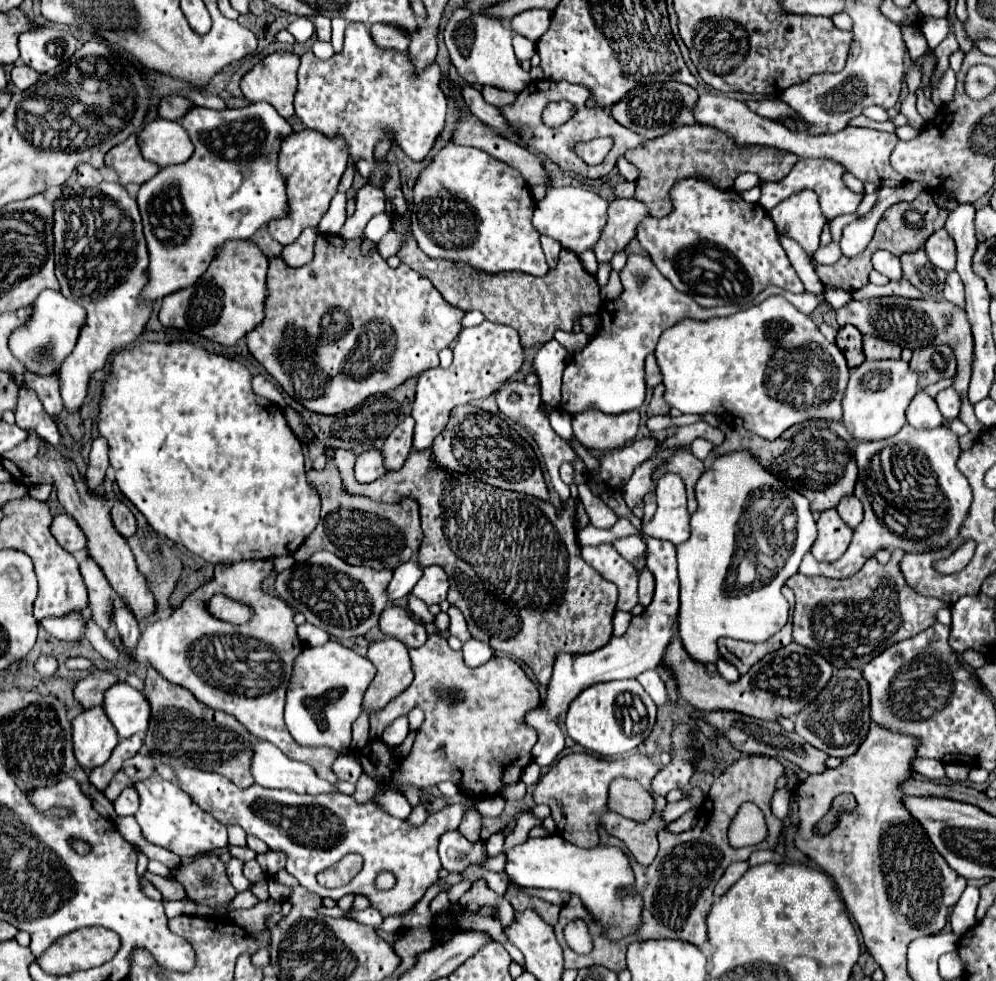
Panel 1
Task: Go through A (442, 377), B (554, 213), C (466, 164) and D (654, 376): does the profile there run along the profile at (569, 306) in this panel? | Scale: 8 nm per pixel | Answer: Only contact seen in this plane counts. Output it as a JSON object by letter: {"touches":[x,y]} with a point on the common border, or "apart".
{"A":{"touches":[508,325]},"B":{"touches":[571,251]},"C":{"touches":[474,270]},"D":"apart"}

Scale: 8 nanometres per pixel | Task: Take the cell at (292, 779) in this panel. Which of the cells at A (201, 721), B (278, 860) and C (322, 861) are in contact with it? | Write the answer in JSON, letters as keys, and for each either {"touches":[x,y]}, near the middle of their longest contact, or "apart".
{"A":{"touches":[251,763]},"B":"apart","C":{"touches":[294,791]}}

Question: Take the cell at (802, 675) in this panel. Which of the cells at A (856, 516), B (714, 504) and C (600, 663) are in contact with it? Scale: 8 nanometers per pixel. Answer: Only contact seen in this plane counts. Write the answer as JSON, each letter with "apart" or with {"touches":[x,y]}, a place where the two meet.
{"A":"apart","B":{"touches":[691,655]},"C":{"touches":[667,647]}}

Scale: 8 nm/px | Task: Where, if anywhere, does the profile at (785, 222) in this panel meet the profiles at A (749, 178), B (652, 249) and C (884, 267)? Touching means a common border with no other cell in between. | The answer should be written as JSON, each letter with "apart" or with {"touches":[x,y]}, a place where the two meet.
{"A":"apart","B":{"touches":[774,224]},"C":"apart"}

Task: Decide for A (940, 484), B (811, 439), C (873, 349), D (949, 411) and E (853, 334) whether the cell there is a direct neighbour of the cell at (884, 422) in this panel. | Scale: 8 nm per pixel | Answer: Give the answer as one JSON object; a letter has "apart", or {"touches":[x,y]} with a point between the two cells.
{"A":{"touches":[884,438]},"B":{"touches":[849,431]},"C":{"touches":[882,359]},"D":"apart","E":{"touches":[857,365]}}

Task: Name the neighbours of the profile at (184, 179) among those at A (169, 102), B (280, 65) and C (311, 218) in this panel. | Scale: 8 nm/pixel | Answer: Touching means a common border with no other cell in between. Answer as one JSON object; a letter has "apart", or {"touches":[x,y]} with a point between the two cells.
{"A":{"touches":[185,113]},"B":{"touches":[278,112]},"C":{"touches":[282,179]}}

